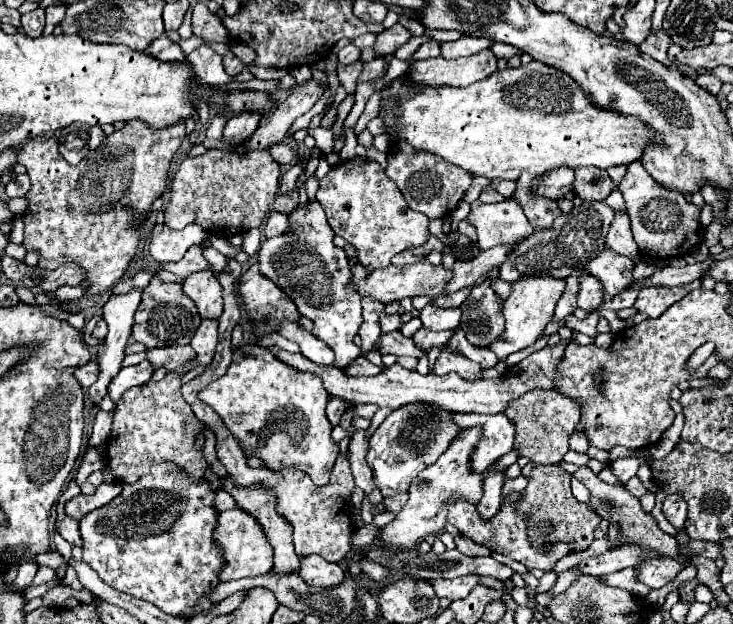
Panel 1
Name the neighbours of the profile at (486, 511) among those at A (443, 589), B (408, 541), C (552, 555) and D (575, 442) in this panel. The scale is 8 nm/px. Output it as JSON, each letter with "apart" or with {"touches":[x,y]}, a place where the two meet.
{"A":"apart","B":{"touches":[482,490]},"C":{"touches":[492,515]},"D":"apart"}

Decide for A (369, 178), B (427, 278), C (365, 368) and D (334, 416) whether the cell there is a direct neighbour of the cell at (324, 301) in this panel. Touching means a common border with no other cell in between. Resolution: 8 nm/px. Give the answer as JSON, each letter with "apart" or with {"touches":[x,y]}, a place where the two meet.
{"A":{"touches":[325,215]},"B":{"touches":[350,281]},"C":{"touches":[351,362]},"D":"apart"}

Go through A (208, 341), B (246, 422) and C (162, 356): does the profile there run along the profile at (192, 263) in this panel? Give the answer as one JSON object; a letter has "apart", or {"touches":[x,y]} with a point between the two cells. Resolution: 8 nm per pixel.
{"A":"apart","B":"apart","C":"apart"}

